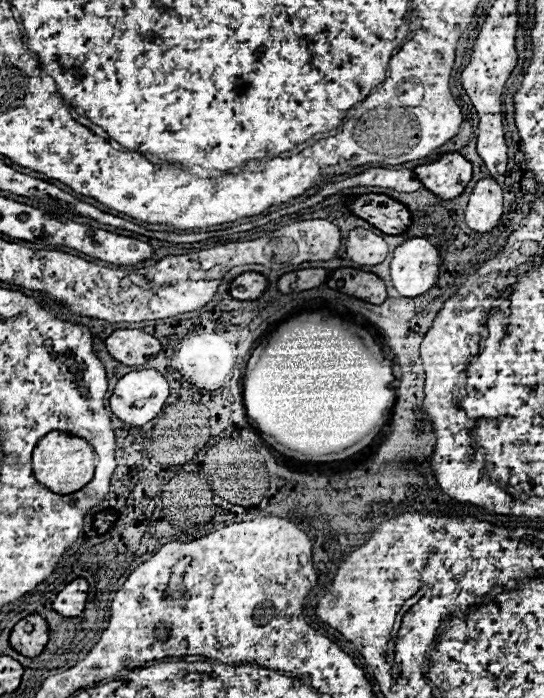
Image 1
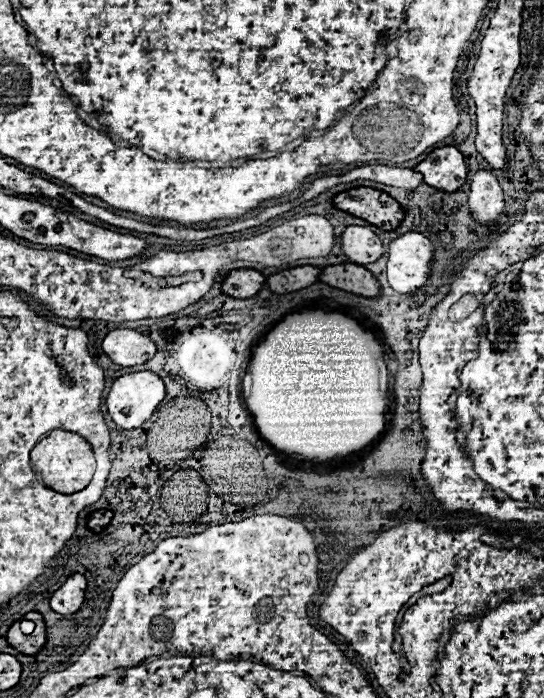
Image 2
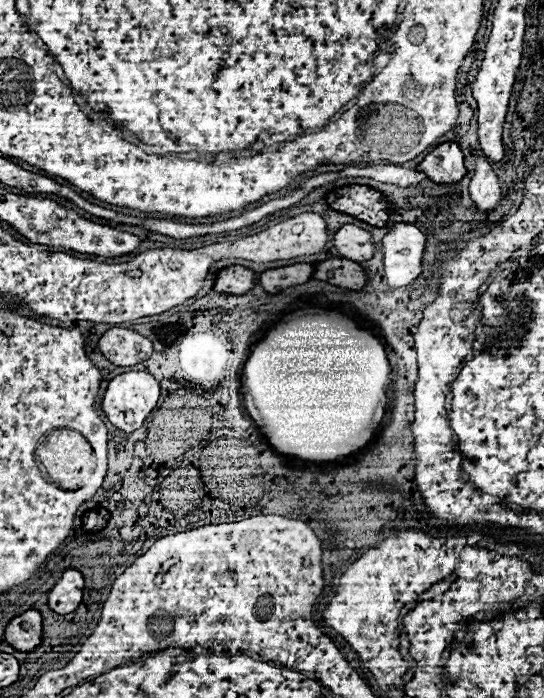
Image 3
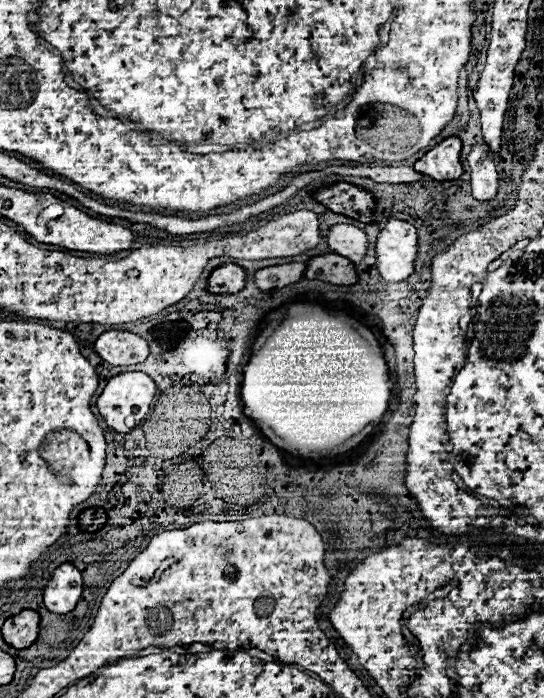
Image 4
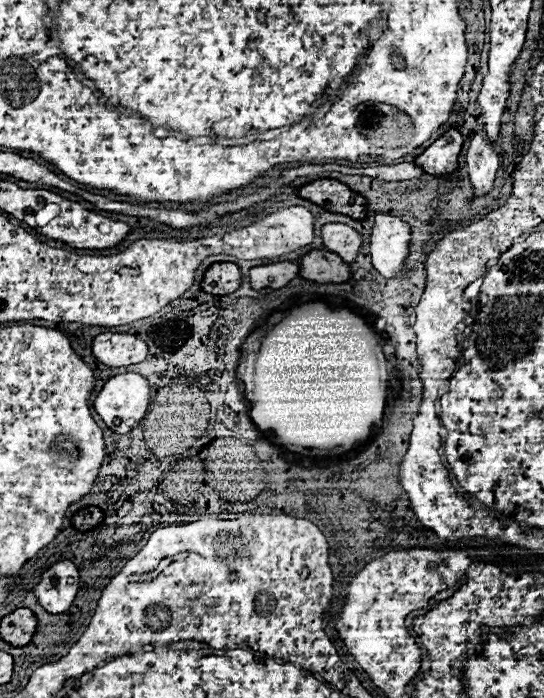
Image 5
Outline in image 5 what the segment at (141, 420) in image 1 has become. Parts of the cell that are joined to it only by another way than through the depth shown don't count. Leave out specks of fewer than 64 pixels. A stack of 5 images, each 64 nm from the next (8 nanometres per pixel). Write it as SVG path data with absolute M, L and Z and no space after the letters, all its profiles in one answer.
M118 374L110 378L94 400L94 410L106 426L118 434L128 434L146 414L150 404L150 384L140 374Z

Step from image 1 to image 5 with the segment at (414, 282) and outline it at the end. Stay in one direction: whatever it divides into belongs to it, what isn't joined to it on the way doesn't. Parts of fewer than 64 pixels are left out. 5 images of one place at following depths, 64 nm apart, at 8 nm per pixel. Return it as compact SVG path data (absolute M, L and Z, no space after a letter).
M370 212L370 216L374 218L370 234L372 264L384 278L398 278L410 254L410 226L396 216L376 212Z

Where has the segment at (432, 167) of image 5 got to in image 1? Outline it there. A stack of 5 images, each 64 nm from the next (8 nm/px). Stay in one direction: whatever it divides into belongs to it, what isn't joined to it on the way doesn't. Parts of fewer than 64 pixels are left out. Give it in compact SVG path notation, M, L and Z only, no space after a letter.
M458 152L442 154L436 162L416 166L416 178L442 200L458 198L472 178L472 164Z

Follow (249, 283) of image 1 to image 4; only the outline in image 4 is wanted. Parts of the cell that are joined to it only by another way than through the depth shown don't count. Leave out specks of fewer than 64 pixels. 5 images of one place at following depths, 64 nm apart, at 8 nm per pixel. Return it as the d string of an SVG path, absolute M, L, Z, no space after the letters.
M236 264L218 266L208 278L208 292L212 294L236 294L246 286L246 270Z

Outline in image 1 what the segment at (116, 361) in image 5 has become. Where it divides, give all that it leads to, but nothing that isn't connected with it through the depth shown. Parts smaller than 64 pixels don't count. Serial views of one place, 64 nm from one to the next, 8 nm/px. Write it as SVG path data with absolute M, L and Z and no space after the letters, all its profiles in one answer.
M116 330L106 340L106 348L118 362L128 366L144 364L162 350L160 340L142 330Z

